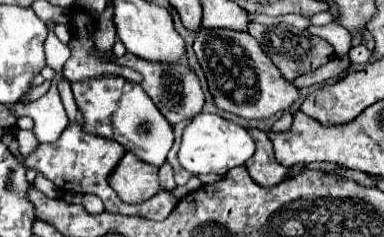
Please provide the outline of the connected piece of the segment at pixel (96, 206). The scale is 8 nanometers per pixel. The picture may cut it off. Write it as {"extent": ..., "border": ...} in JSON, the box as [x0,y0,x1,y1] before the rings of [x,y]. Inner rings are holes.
{"extent":[81,194,103,214],"border":[[[85,194],[81,206],[83,206],[85,212],[89,212],[89,214],[101,214],[101,212],[103,212],[103,202],[101,202],[97,196],[93,196],[93,194]]]}

